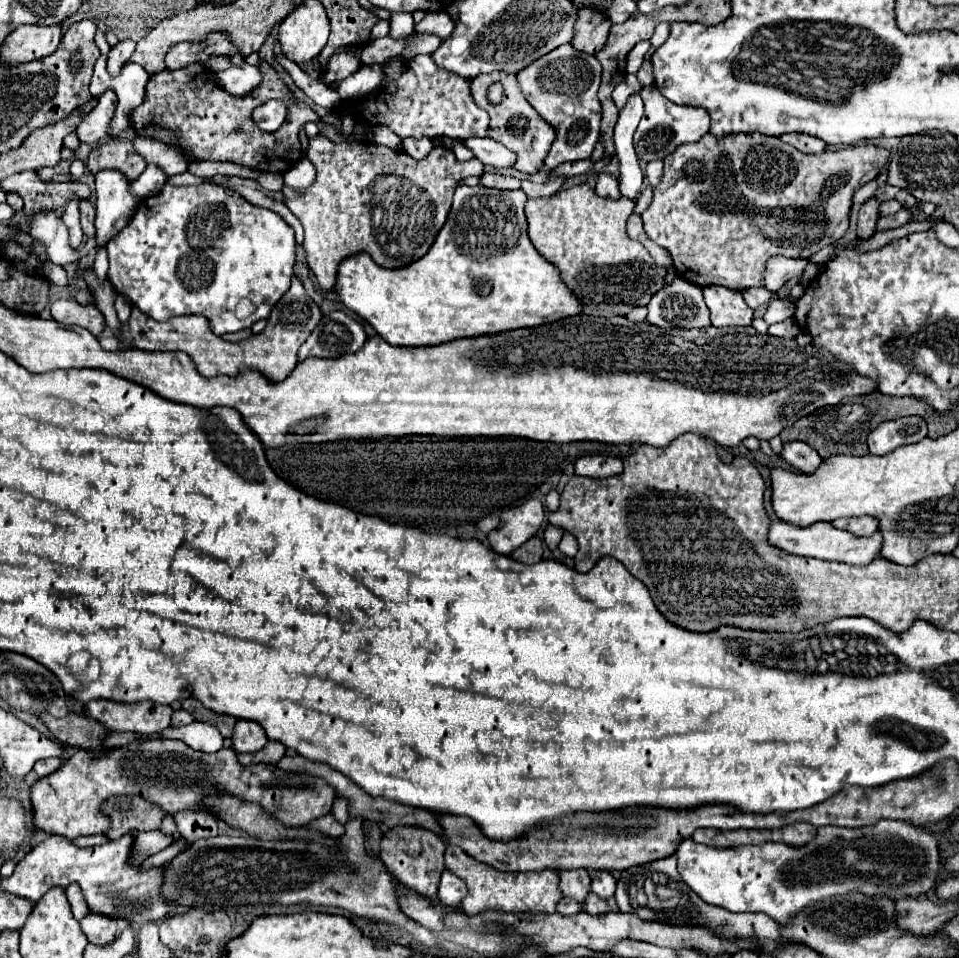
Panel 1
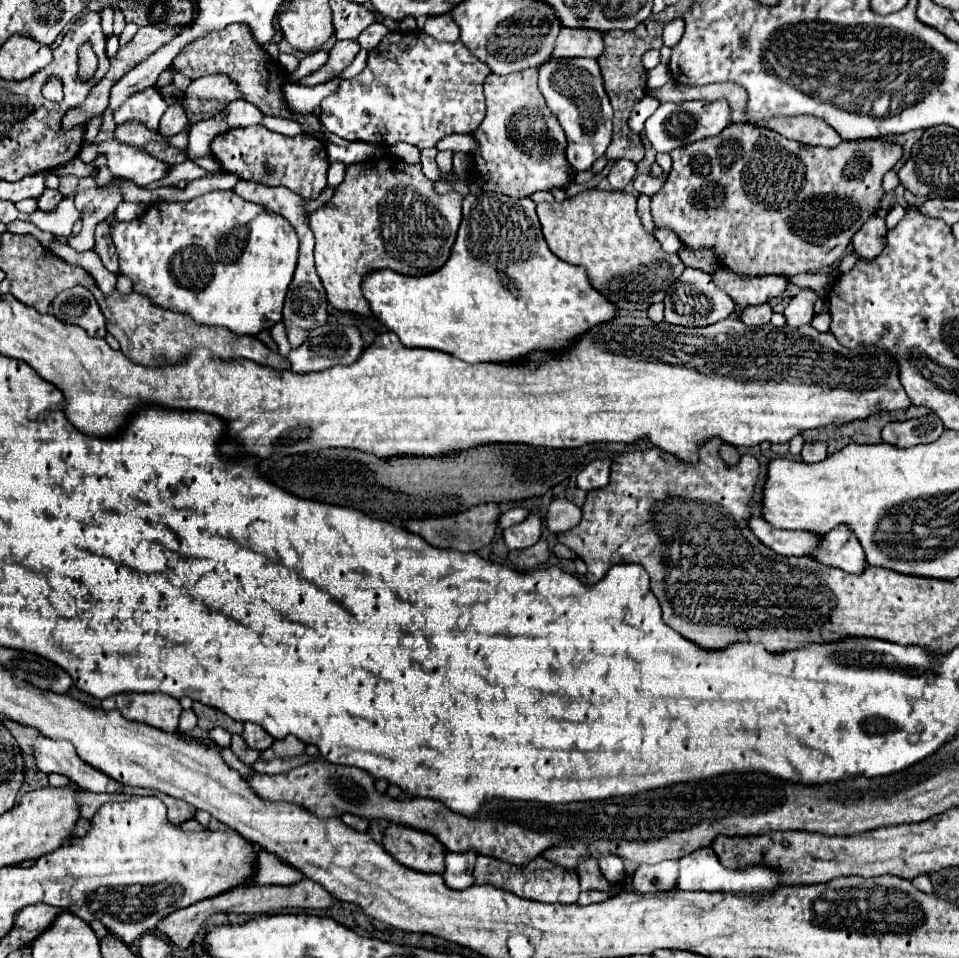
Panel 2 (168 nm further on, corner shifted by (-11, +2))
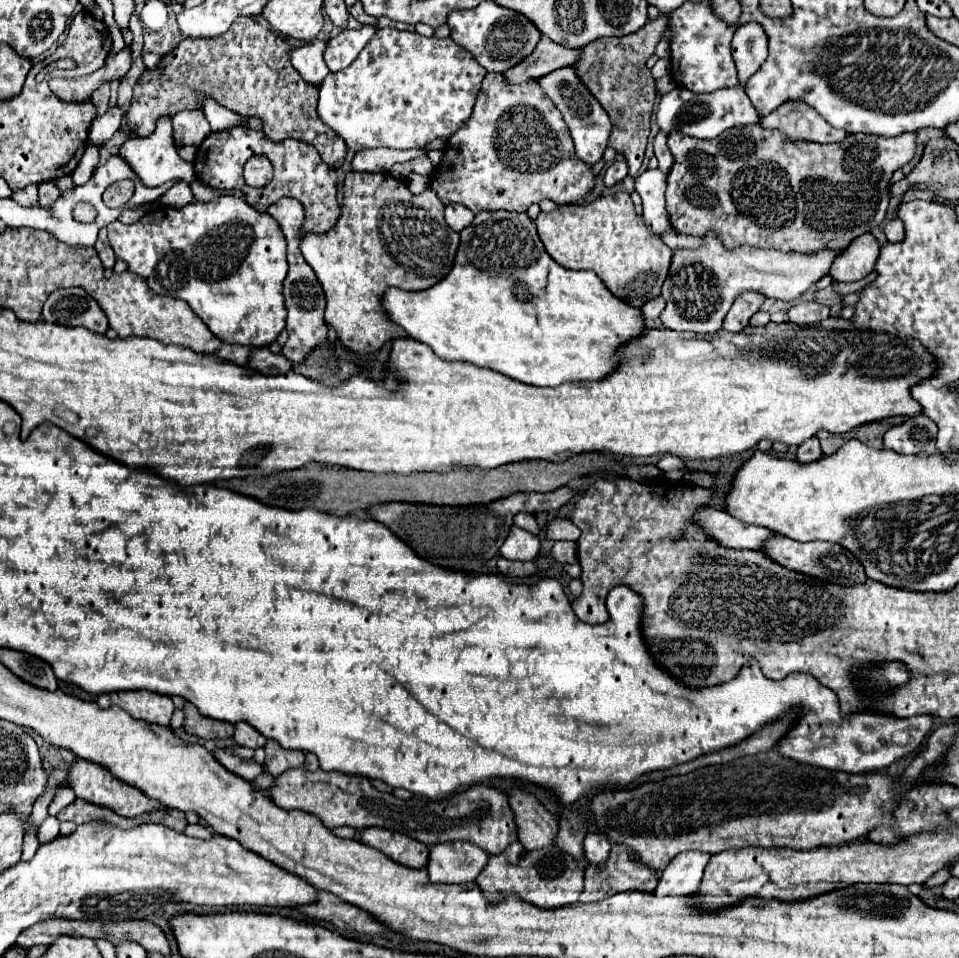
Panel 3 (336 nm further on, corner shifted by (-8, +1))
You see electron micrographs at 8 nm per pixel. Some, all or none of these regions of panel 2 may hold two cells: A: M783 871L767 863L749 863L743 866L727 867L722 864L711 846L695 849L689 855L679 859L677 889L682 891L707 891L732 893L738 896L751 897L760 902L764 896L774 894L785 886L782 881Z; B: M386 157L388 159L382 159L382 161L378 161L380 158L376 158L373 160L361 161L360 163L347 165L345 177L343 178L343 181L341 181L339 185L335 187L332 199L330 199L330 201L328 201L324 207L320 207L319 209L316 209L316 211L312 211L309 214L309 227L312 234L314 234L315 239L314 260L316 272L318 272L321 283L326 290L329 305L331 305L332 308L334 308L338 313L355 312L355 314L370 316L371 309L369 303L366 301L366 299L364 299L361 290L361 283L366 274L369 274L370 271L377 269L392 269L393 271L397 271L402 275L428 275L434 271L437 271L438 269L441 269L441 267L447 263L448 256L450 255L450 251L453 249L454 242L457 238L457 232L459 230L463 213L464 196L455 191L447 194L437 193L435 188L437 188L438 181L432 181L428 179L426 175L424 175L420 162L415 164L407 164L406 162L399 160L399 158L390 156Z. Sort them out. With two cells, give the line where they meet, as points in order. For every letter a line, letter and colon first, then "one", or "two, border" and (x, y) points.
A: one
B: one

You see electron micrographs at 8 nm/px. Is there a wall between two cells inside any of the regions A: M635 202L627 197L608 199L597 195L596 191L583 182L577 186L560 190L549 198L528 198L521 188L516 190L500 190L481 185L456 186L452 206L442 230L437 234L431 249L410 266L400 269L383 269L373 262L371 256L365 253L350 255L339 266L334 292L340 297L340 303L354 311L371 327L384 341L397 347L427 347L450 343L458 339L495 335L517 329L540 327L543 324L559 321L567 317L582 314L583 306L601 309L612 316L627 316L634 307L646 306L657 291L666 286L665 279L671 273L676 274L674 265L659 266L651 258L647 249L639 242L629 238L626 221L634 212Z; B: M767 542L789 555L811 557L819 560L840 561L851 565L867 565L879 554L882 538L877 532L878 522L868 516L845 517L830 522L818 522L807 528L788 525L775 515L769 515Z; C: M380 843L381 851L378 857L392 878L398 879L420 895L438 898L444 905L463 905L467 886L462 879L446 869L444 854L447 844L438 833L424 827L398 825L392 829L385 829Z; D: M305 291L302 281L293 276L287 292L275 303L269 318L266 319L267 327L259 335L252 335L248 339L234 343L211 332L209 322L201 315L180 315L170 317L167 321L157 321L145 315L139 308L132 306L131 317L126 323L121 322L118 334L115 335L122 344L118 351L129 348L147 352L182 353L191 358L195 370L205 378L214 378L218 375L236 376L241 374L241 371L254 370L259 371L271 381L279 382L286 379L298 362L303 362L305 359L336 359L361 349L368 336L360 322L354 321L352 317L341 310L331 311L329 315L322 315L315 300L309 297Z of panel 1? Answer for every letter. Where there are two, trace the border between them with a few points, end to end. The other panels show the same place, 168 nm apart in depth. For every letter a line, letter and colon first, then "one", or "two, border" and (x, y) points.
A: two, border (528, 198), (523, 211), (530, 242), (559, 270), (562, 282), (583, 305)
B: two, border (829, 522), (839, 529), (852, 533), (856, 537), (869, 537), (876, 532)
C: two, border (445, 869), (439, 876), (437, 897)
D: two, border (322, 315), (318, 323), (300, 344), (297, 352), (298, 361)

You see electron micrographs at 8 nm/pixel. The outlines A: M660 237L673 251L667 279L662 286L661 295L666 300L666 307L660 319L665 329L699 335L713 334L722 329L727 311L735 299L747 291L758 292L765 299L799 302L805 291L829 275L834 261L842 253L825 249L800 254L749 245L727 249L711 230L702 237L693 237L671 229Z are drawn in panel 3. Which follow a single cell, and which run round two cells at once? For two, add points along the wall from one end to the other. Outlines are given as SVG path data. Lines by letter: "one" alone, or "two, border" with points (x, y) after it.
A: two, border (702, 237), (701, 242), (696, 248), (678, 247), (673, 251)

